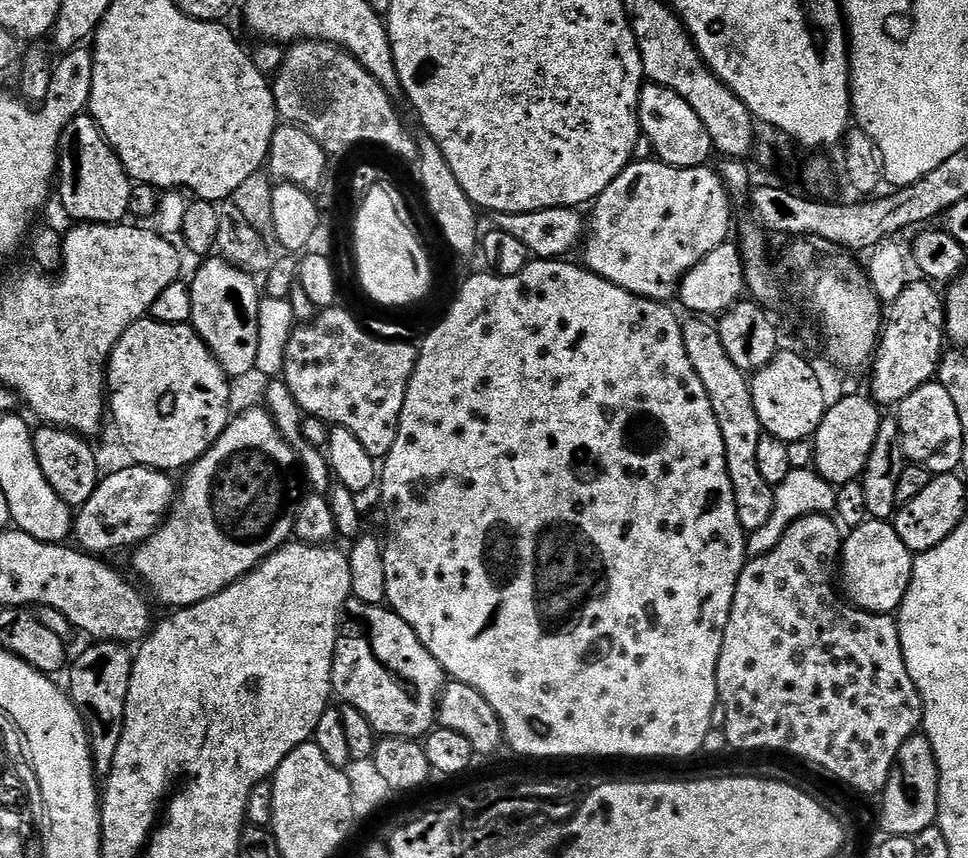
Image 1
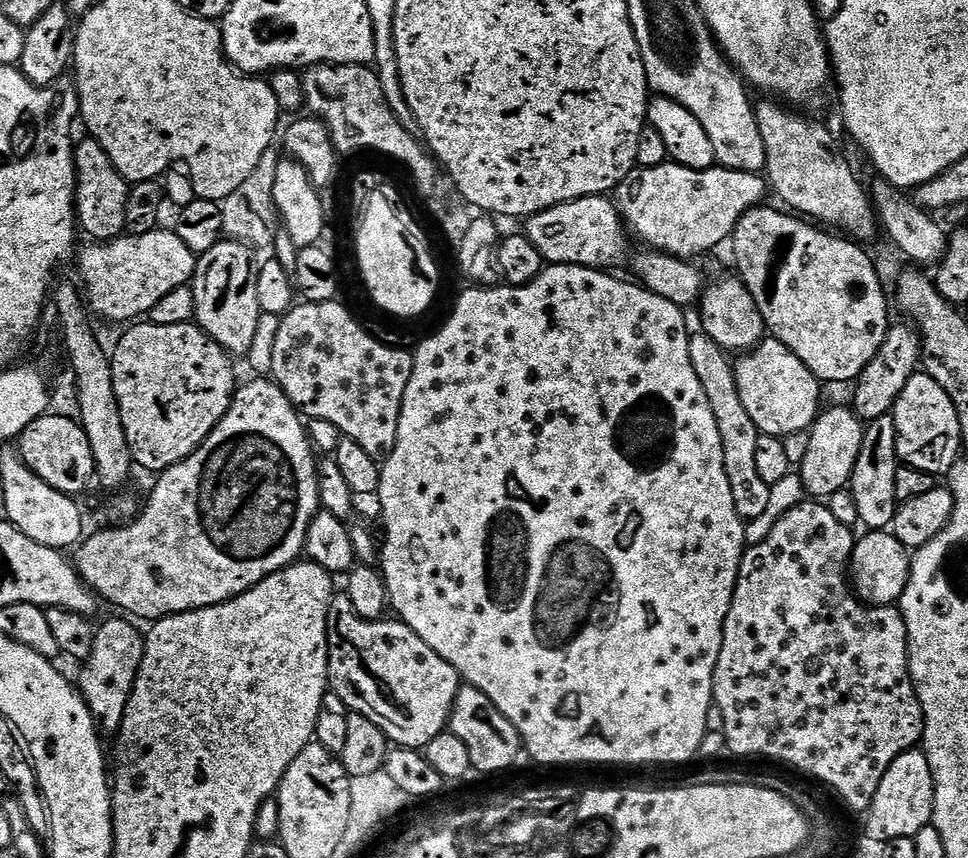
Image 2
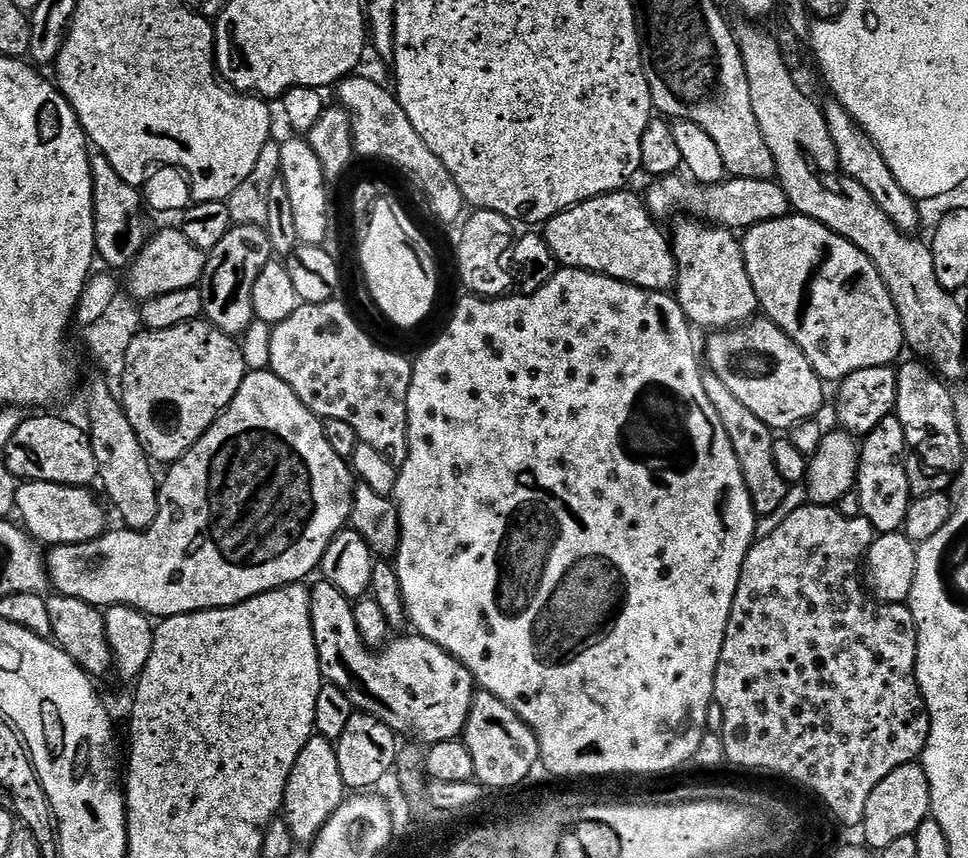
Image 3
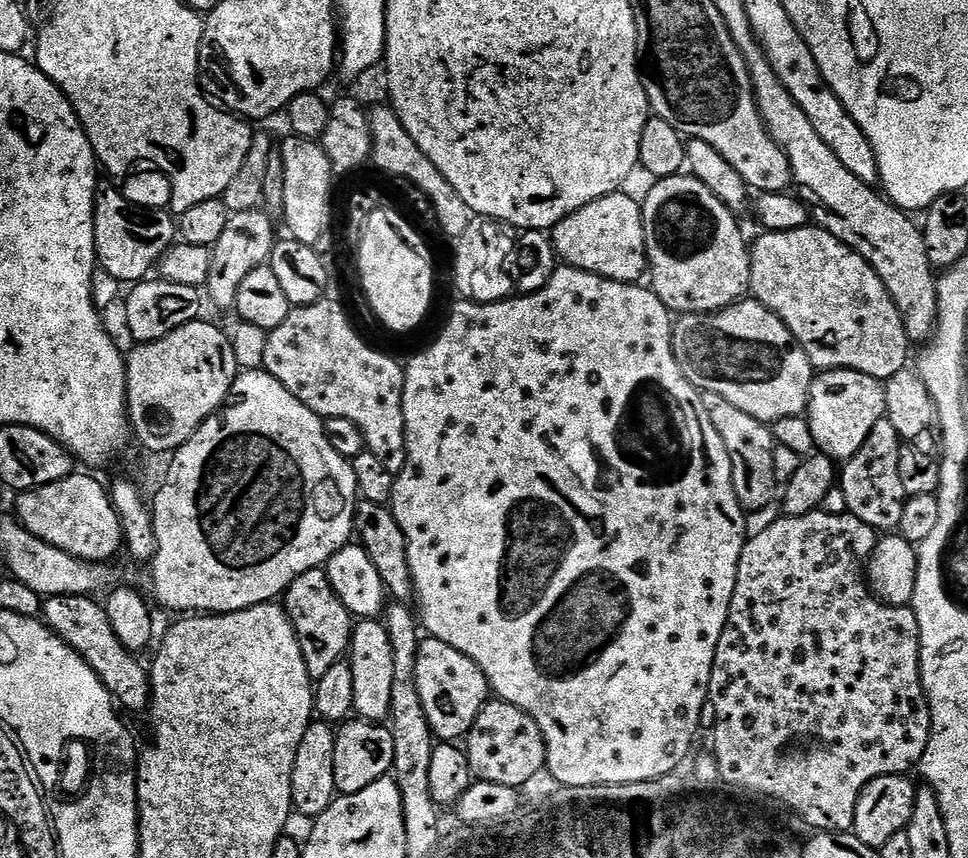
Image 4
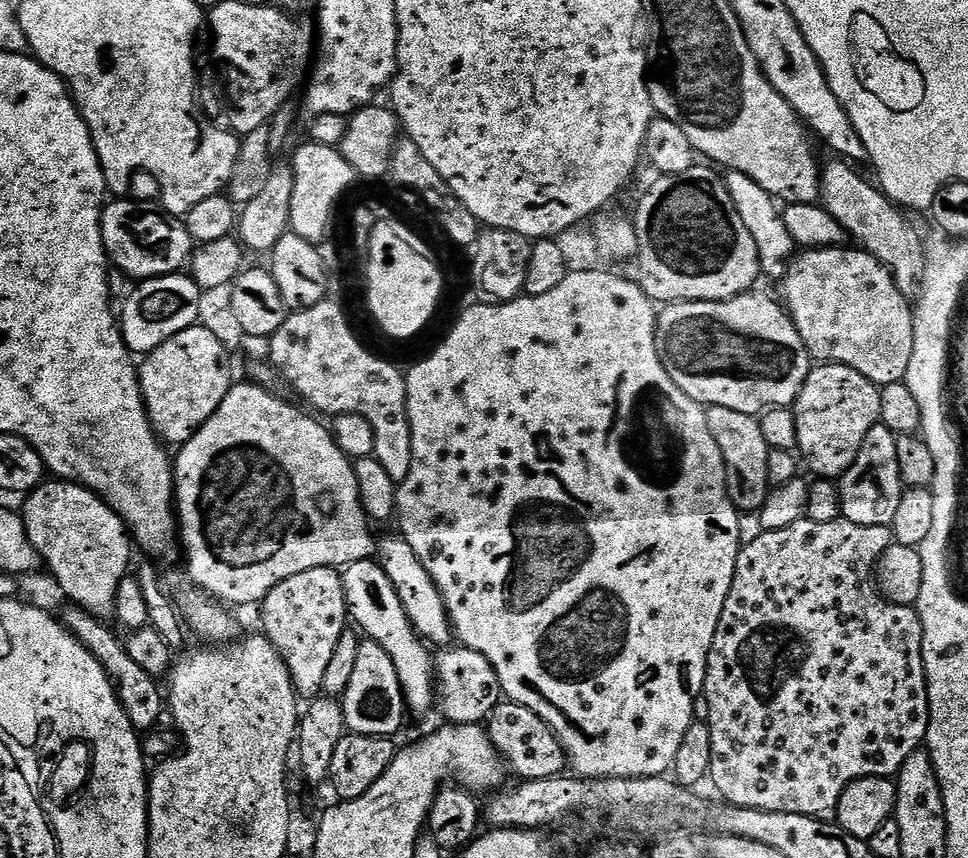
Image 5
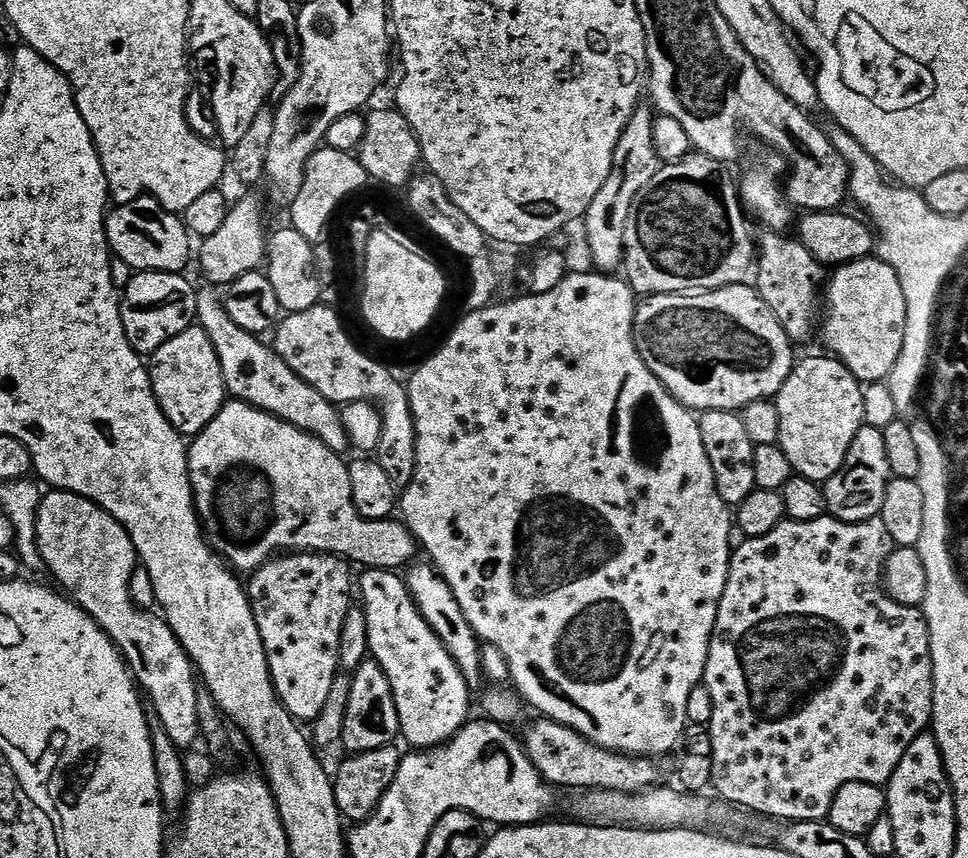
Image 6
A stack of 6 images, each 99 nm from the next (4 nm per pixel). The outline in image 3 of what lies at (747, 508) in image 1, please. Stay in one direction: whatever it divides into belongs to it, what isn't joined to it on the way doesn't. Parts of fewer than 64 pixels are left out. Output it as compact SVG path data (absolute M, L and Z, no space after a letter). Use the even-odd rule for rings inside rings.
M708 370L704 372L704 385L706 386L706 398L710 398L710 406L718 410L718 418L722 418L722 426L730 438L730 446L734 446L734 454L740 463L740 470L744 475L744 482L748 485L748 494L752 498L752 510L757 517L771 517L771 512L784 500L786 485L774 466L774 450L772 442L774 439L773 429L763 424L734 394L722 383L722 378Z

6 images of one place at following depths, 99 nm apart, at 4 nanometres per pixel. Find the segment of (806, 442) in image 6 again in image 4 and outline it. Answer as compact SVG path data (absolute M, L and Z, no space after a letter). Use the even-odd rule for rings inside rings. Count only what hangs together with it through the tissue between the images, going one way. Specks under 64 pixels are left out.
M830 368L821 371L812 381L806 413L816 448L833 462L847 462L850 458L854 458L854 454L862 450L866 438L870 438L870 430L874 430L878 421L885 419L887 402L884 393L885 385L870 374L862 374L849 368Z

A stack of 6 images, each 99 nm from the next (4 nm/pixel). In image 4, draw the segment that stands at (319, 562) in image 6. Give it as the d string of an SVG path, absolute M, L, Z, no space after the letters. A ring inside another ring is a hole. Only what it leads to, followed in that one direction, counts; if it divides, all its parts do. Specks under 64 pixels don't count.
M315 568L298 578L289 586L282 597L282 607L292 620L296 635L300 637L302 654L306 658L308 672L313 681L322 678L330 666L334 666L345 655L352 638L354 620L340 607L340 600L324 568Z

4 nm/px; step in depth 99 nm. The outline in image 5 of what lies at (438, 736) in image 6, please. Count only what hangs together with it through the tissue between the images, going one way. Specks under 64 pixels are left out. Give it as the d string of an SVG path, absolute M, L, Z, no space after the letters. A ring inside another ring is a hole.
M375 559L359 560L343 569L344 597L348 603L346 612L357 624L355 627L367 639L378 642L386 654L390 654L390 662L394 662L394 670L398 670L400 685L404 691L404 703L407 711L428 712L437 703L437 685L434 683L436 670L433 653L428 653L425 641L417 636L410 618L406 618L406 610L402 610L402 602L398 594L394 594L394 586L390 586L390 578L386 578L383 568Z

